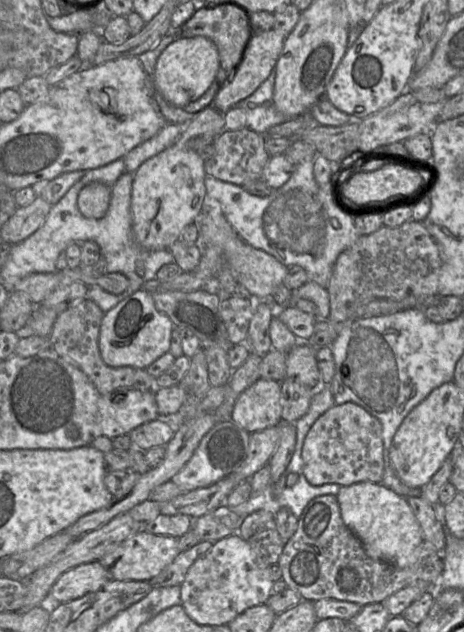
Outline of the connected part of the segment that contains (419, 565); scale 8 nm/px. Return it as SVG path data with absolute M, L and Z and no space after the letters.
M334 495L318 496L305 506L295 533L284 543L277 565L281 569L281 579L287 587L298 592L302 600L333 598L360 606L382 603L391 594L408 586L436 592L444 569L442 552L424 540L418 546L416 561L406 568L397 568L368 556L361 541L343 522Z

